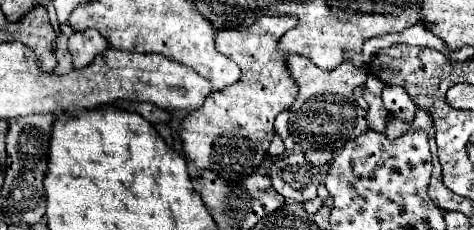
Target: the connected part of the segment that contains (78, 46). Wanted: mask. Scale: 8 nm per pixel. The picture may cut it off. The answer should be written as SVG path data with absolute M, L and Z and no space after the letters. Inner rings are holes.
M84 30L76 32L68 40L68 50L72 54L74 68L84 68L92 64L92 60L108 50L108 42L100 36L96 30Z

